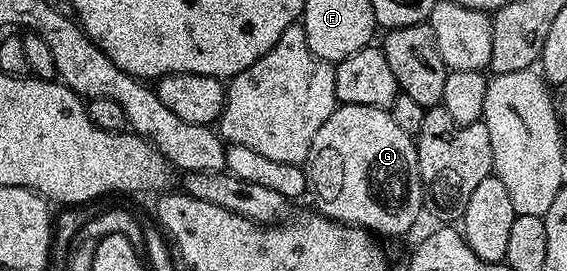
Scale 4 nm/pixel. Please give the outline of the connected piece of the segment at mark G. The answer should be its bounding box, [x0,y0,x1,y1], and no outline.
[304,104,423,237]

